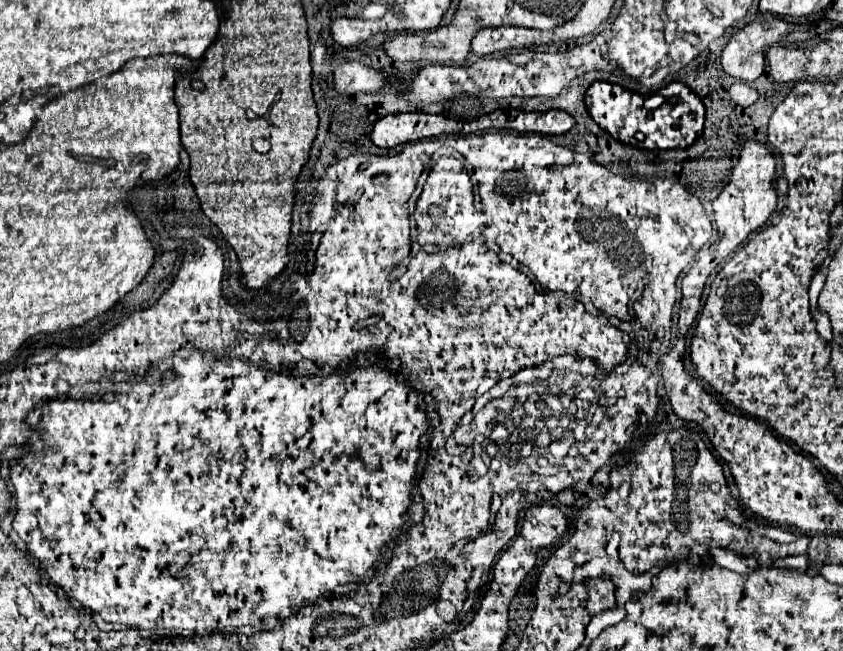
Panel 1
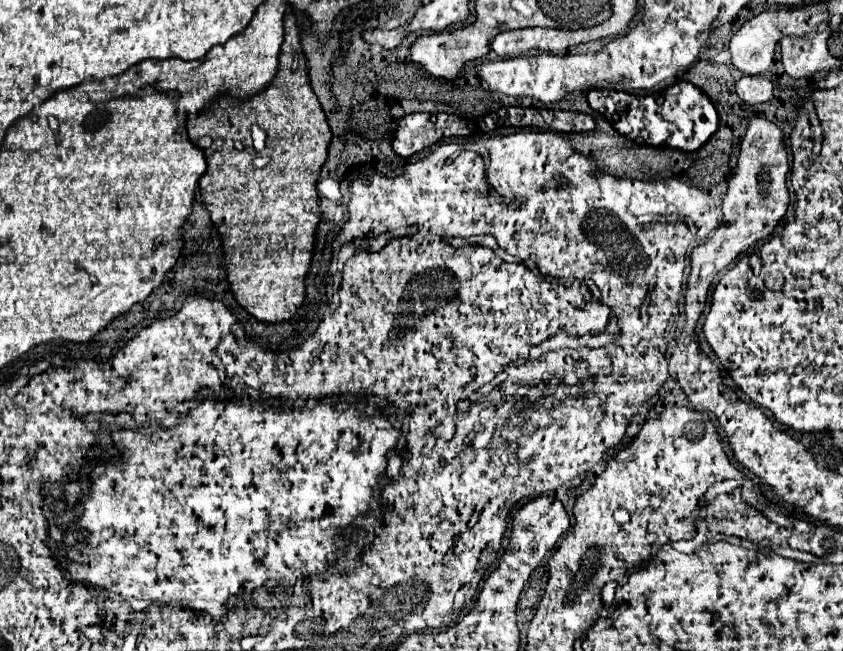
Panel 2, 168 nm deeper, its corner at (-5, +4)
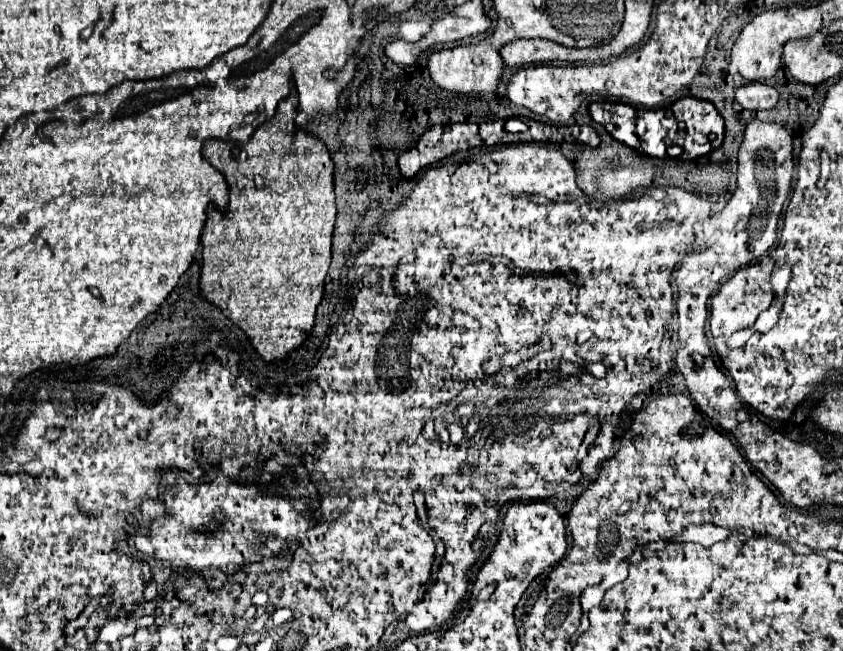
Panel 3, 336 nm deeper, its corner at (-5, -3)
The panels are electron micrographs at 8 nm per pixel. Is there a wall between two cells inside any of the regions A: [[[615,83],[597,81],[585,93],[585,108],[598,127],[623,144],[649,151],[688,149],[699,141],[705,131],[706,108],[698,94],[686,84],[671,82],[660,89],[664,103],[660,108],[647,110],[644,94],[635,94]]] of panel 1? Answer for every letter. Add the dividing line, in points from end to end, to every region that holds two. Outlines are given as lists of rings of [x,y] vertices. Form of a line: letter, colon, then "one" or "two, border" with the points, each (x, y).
A: one

